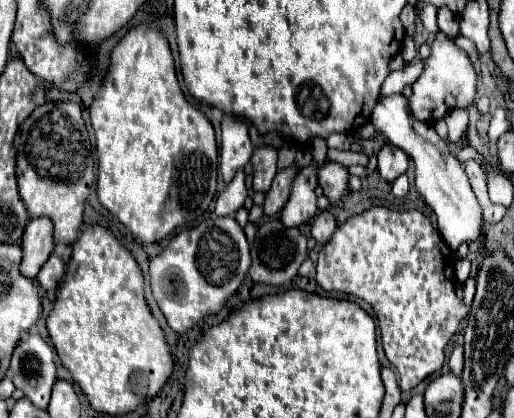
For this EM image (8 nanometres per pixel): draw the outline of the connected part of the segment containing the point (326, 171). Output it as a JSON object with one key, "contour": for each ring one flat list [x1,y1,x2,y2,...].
{"contour":[[325,162,319,166,319,184,331,206,337,206,349,192,349,172,341,164]]}

